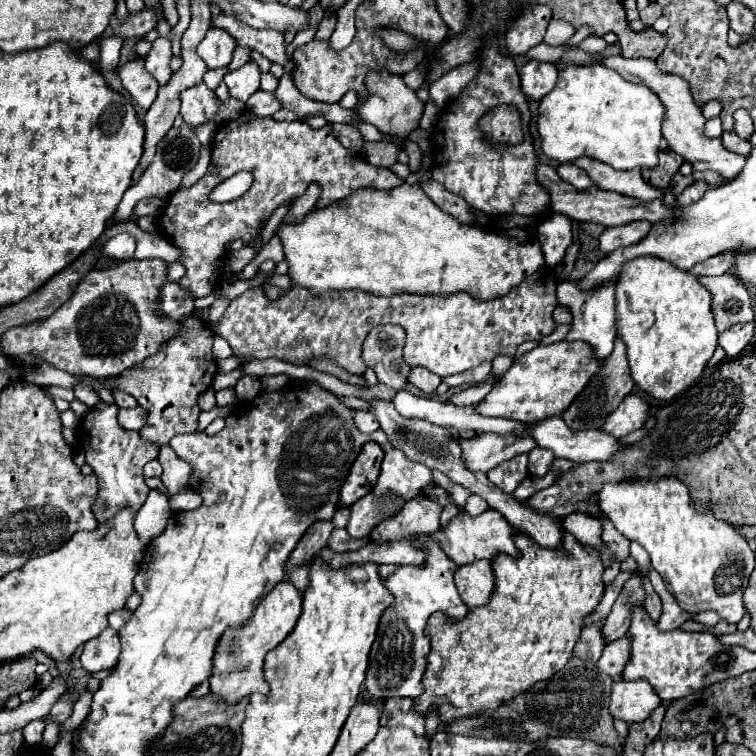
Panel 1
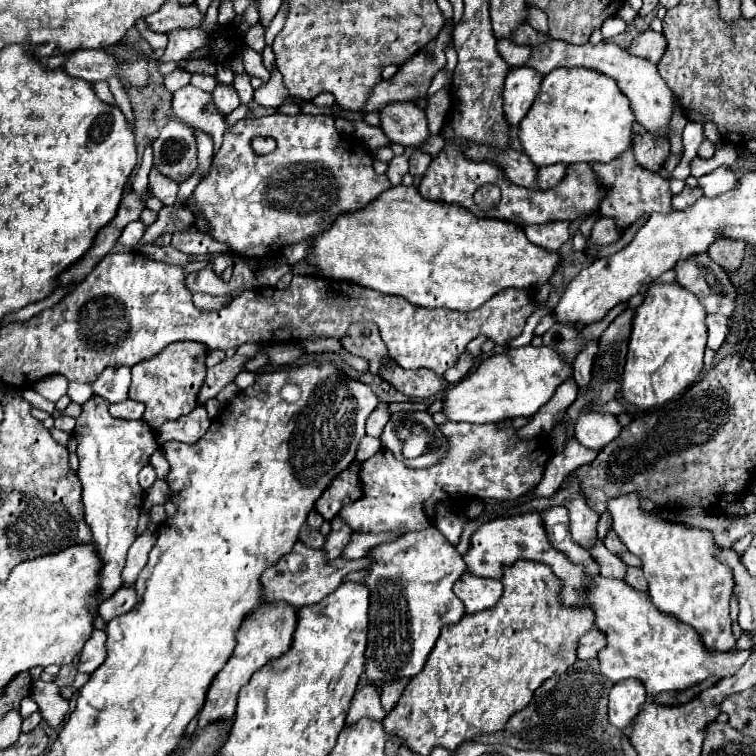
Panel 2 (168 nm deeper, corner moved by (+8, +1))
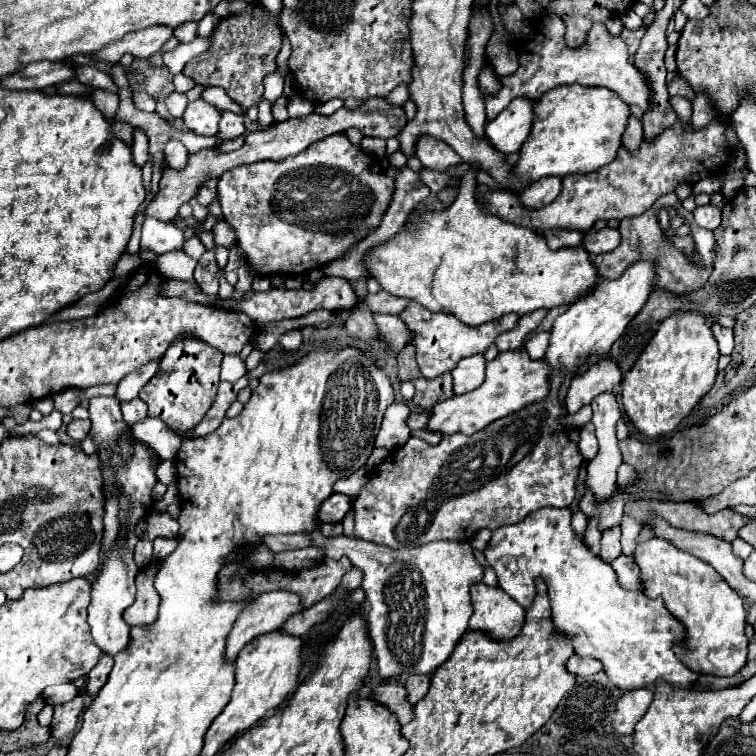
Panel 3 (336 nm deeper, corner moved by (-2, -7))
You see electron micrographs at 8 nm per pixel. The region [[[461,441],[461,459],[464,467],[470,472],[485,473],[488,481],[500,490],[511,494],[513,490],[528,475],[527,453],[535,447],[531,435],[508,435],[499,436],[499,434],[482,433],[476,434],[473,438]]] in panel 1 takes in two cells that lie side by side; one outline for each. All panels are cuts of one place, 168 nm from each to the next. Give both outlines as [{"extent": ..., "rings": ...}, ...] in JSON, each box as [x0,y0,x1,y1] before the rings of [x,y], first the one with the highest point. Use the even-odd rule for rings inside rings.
[{"extent":[461,433,535,473],"rings":[[[482,433],[461,441],[461,459],[470,472],[486,473],[517,454],[528,453],[535,447],[531,435]]]},{"extent":[485,453,528,494],"rings":[[[527,453],[517,454],[511,460],[498,464],[485,474],[491,484],[494,484],[506,494],[511,494],[528,475],[527,462]]]}]

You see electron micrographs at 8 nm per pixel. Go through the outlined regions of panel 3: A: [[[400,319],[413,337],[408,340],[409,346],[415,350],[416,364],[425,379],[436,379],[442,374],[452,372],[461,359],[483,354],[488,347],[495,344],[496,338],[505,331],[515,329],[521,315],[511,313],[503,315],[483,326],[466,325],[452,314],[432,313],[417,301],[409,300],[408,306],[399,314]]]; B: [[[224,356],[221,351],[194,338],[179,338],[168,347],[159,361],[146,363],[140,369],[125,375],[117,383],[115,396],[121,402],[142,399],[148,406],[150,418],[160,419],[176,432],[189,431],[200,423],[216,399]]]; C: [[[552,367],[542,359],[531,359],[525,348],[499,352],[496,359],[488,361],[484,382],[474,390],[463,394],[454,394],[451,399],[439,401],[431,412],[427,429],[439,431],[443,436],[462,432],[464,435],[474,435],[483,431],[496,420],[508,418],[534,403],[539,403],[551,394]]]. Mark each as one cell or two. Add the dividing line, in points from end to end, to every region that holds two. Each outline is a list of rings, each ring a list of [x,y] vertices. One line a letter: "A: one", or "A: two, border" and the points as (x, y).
A: one
B: two, border (158, 361), (157, 371), (141, 387), (138, 394), (139, 397)
C: one

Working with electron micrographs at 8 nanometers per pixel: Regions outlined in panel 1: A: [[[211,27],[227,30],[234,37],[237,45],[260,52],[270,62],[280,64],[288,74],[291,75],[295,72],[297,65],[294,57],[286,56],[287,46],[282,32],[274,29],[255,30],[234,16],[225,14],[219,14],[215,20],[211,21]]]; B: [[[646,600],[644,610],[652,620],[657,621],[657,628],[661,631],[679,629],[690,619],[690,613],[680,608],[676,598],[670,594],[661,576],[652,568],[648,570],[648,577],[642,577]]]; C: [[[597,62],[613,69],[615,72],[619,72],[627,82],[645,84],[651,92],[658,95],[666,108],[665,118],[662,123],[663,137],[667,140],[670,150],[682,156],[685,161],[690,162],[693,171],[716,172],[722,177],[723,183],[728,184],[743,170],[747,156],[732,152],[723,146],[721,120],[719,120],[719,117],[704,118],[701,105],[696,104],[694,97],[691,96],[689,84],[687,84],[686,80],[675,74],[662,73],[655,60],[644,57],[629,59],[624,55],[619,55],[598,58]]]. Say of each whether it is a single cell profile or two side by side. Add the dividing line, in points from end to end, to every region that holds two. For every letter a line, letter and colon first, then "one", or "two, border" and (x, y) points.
A: one
B: two, border (648, 577), (652, 585), (651, 587), (657, 594), (661, 604), (661, 613), (657, 621)
C: two, border (707, 119), (703, 125), (703, 131), (709, 137), (720, 137)

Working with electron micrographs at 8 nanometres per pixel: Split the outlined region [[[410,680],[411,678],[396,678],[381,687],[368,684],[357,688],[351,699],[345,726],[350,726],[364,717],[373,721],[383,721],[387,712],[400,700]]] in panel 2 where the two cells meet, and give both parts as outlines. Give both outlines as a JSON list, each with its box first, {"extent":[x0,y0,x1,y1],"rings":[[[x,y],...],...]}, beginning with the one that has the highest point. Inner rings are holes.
[{"extent":[380,678,411,712],"rings":[[[396,678],[380,687],[381,703],[386,712],[391,711],[400,700],[404,688],[407,687],[410,680],[411,678]]]},{"extent":[345,684,386,726],"rings":[[[375,684],[364,685],[354,692],[345,726],[350,726],[364,717],[381,722],[386,714],[381,703],[380,687]]]}]

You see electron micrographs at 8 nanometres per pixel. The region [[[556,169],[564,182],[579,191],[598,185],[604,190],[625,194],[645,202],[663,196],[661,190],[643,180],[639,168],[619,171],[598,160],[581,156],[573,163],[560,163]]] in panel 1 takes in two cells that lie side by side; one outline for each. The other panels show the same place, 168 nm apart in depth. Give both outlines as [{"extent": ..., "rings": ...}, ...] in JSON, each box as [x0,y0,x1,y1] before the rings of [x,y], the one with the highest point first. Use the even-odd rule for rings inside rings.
[{"extent":[573,156,663,202],"rings":[[[587,156],[578,157],[577,160],[573,161],[573,164],[586,171],[587,176],[594,180],[595,185],[604,190],[625,194],[645,202],[663,196],[661,190],[658,190],[655,186],[650,186],[643,180],[639,168],[630,171],[619,171],[608,166],[608,164],[603,164]]]},{"extent":[556,163,595,190],"rings":[[[560,163],[556,169],[560,178],[576,190],[586,190],[595,186],[594,180],[590,179],[590,176],[587,176],[586,171],[578,168],[573,163]]]}]

